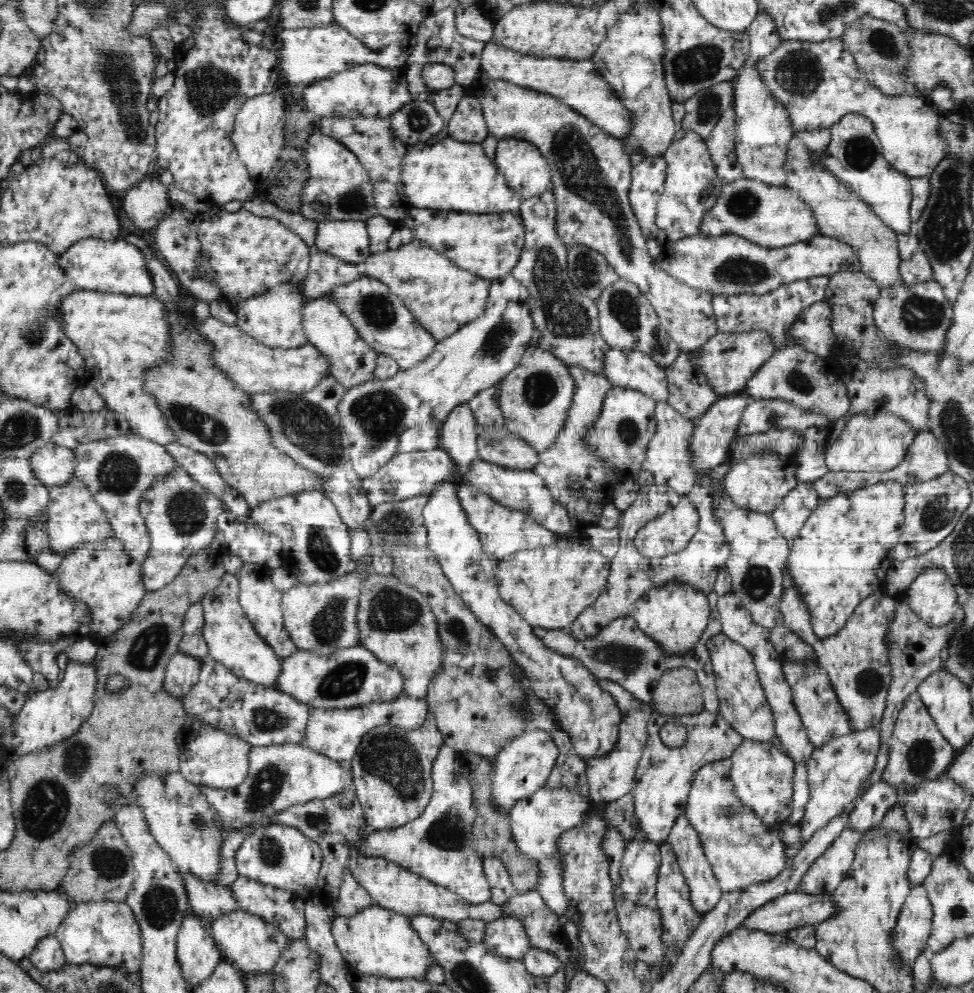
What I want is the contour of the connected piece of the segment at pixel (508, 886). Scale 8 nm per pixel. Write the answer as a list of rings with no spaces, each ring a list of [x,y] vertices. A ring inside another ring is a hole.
[[[494,856],[483,859],[483,871],[491,886],[491,901],[497,905],[503,905],[518,893],[503,861],[503,857]]]

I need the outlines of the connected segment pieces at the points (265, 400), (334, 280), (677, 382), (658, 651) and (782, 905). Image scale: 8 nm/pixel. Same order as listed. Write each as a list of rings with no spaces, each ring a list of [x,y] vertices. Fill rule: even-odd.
[[[328,375],[310,392],[298,394],[280,390],[264,392],[264,394],[254,393],[251,394],[250,401],[252,401],[252,409],[266,423],[273,445],[288,453],[296,464],[322,477],[322,492],[330,497],[342,520],[348,525],[351,544],[350,561],[353,566],[356,566],[363,563],[367,550],[373,548],[369,534],[365,530],[372,506],[345,445],[338,404],[346,391],[346,387]]]
[[[314,246],[311,247],[310,256],[308,274],[304,278],[304,288],[301,289],[304,300],[320,298],[330,293],[336,285],[348,284],[366,275],[358,271],[357,264],[318,251]]]
[[[682,352],[664,367],[667,383],[667,401],[682,416],[697,420],[719,399],[719,394],[708,385],[708,379],[692,363],[694,352]]]
[[[711,610],[709,621],[702,631],[700,640],[696,642],[696,648],[690,648],[690,652],[682,656],[669,656],[650,636],[644,635],[640,627],[636,625],[635,620],[628,614],[612,620],[608,626],[600,629],[592,638],[588,640],[575,640],[568,628],[548,630],[545,628],[533,628],[534,635],[544,645],[553,652],[564,656],[580,660],[581,664],[586,665],[586,669],[598,680],[608,680],[616,685],[626,689],[634,698],[653,706],[652,691],[656,688],[658,680],[665,671],[674,669],[676,666],[694,670],[699,681],[699,686],[703,692],[703,708],[707,712],[716,713],[719,711],[717,690],[715,686],[716,675],[712,669],[712,659],[706,649],[706,642],[712,636],[722,633],[719,612]]]
[[[797,890],[793,893],[783,894],[758,907],[751,912],[748,920],[742,922],[741,926],[748,930],[776,934],[806,925],[816,926],[820,922],[826,922],[828,918],[832,918],[834,913],[837,913],[837,904],[833,902],[832,894],[810,895]]]

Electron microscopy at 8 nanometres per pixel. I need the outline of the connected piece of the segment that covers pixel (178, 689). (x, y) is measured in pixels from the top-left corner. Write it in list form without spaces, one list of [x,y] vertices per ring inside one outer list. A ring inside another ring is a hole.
[[[180,651],[176,652],[166,668],[162,690],[172,698],[183,700],[197,684],[202,666],[200,660]]]

